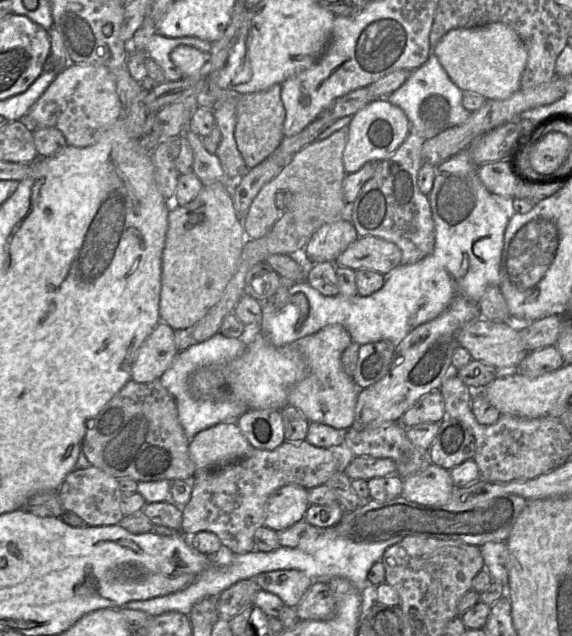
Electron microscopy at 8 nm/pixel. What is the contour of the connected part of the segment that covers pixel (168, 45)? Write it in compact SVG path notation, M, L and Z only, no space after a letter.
M156 32L148 39L145 53L160 66L167 82L177 81L182 79L183 75L171 60L172 50L178 46L186 45L202 52L209 52L211 44L209 41L196 37L172 38Z

